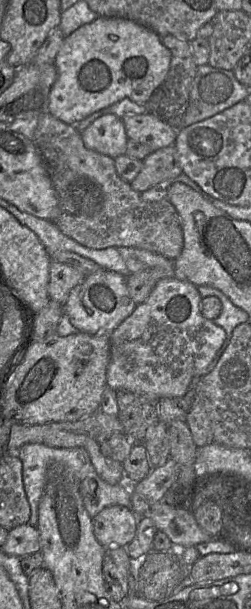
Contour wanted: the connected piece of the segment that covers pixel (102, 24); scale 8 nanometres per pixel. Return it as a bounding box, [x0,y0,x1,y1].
[48,17,171,125]

